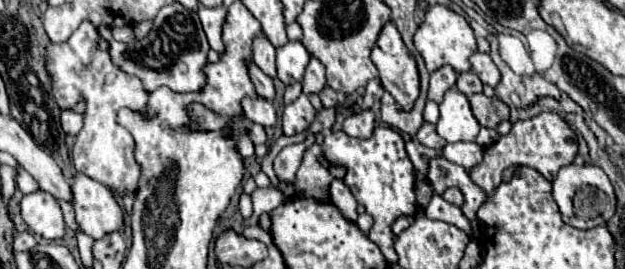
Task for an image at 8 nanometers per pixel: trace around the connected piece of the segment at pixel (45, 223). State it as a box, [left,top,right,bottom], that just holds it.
[22,192,66,240]

